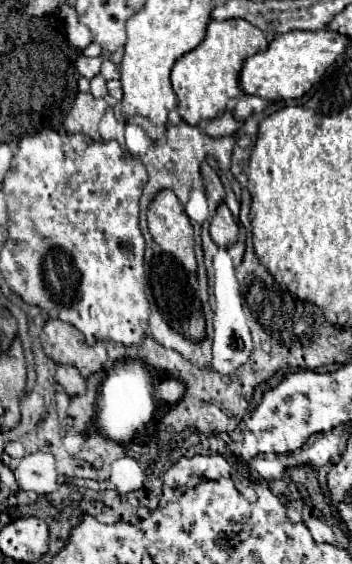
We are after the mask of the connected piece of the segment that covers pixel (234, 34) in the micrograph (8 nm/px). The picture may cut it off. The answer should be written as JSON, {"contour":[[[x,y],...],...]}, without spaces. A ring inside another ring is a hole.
{"contour":[[[224,20],[224,22],[208,22],[206,38],[190,52],[186,52],[180,60],[176,60],[172,68],[172,88],[178,98],[178,114],[190,126],[198,126],[204,120],[216,118],[220,112],[228,108],[228,102],[242,94],[240,88],[240,70],[244,60],[264,52],[268,48],[268,40],[262,30],[252,26],[246,20]]]}

